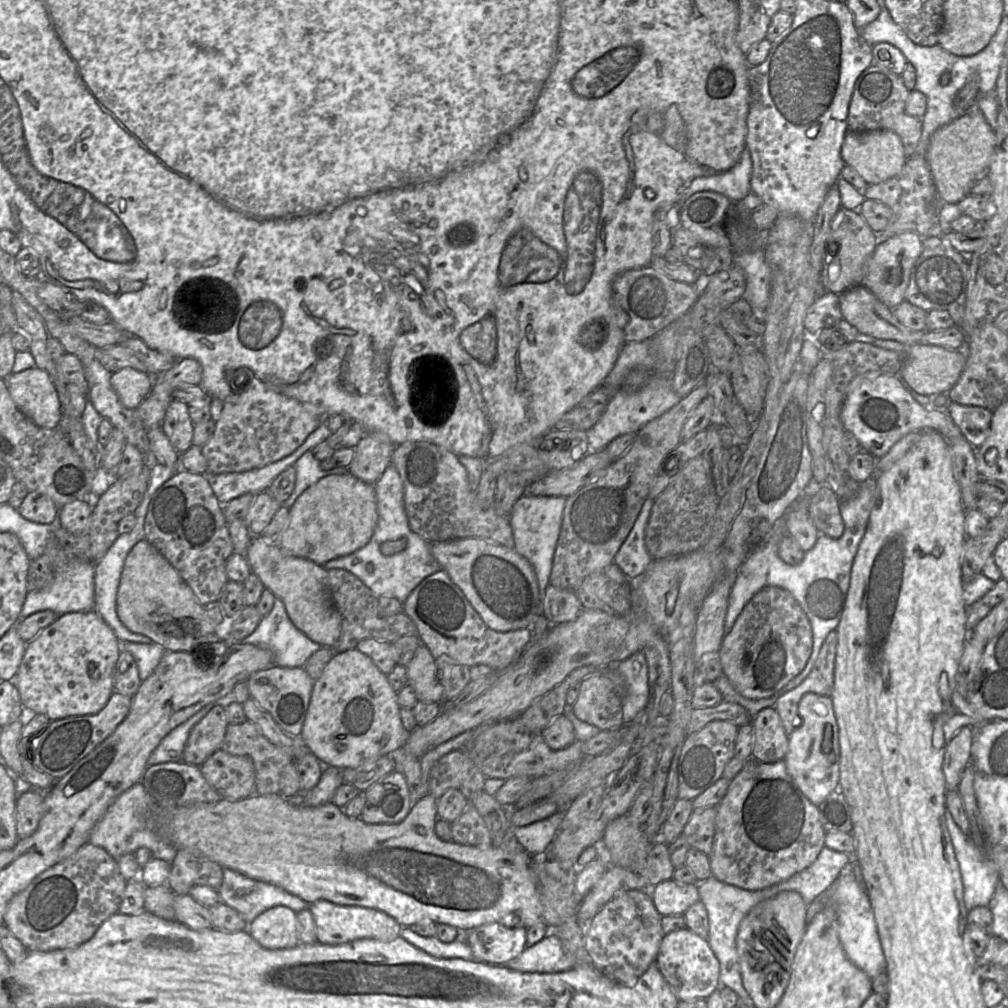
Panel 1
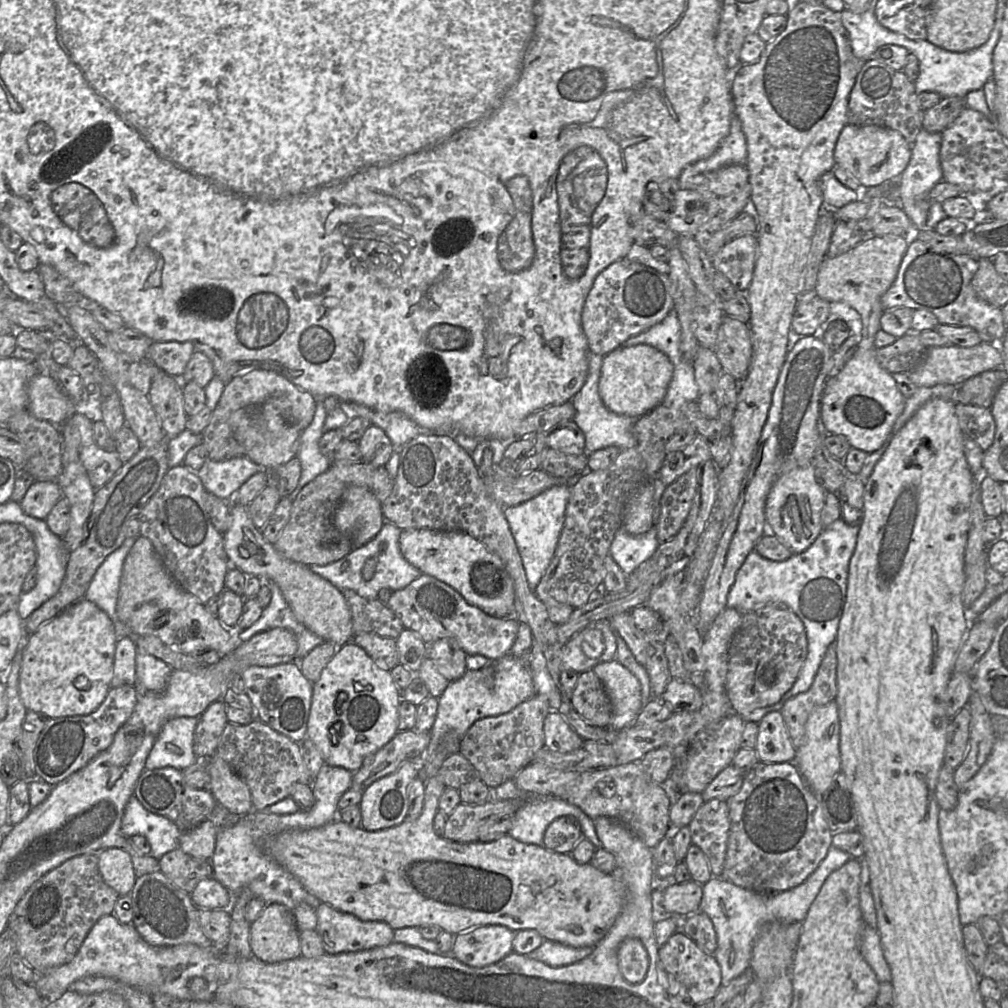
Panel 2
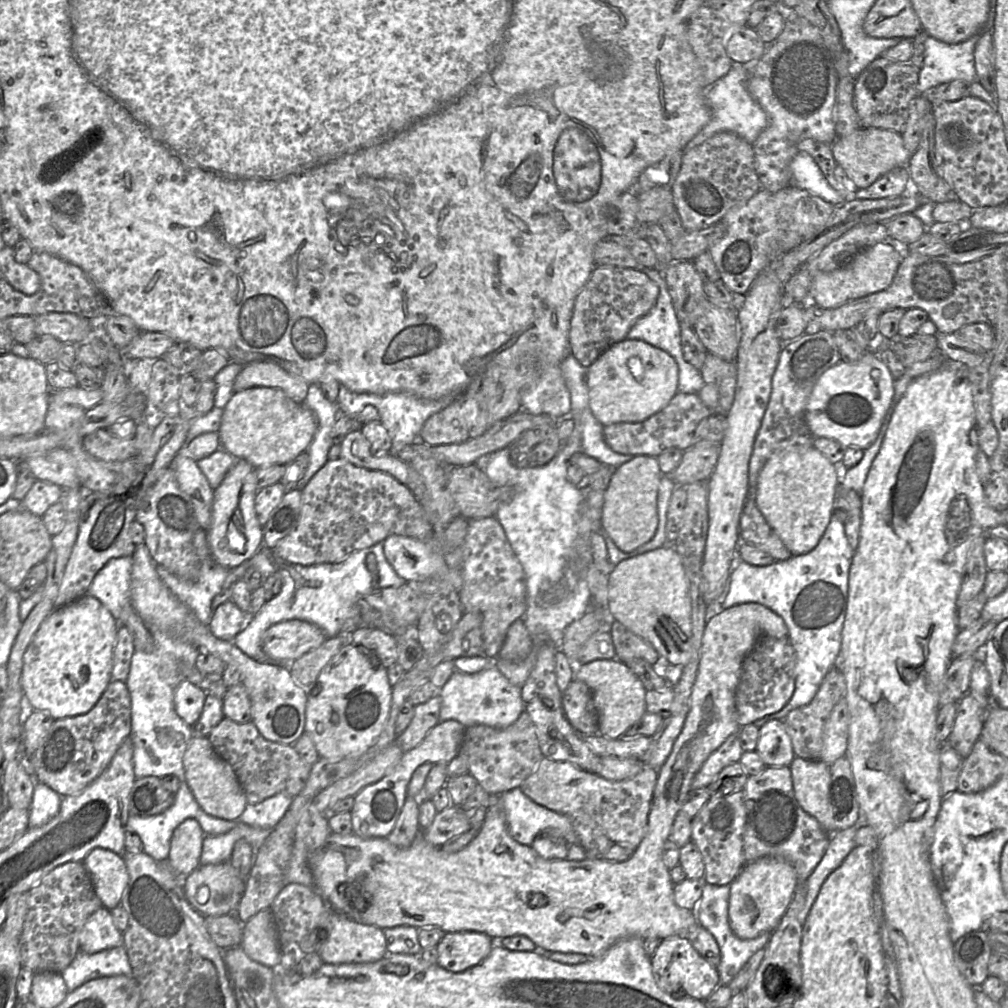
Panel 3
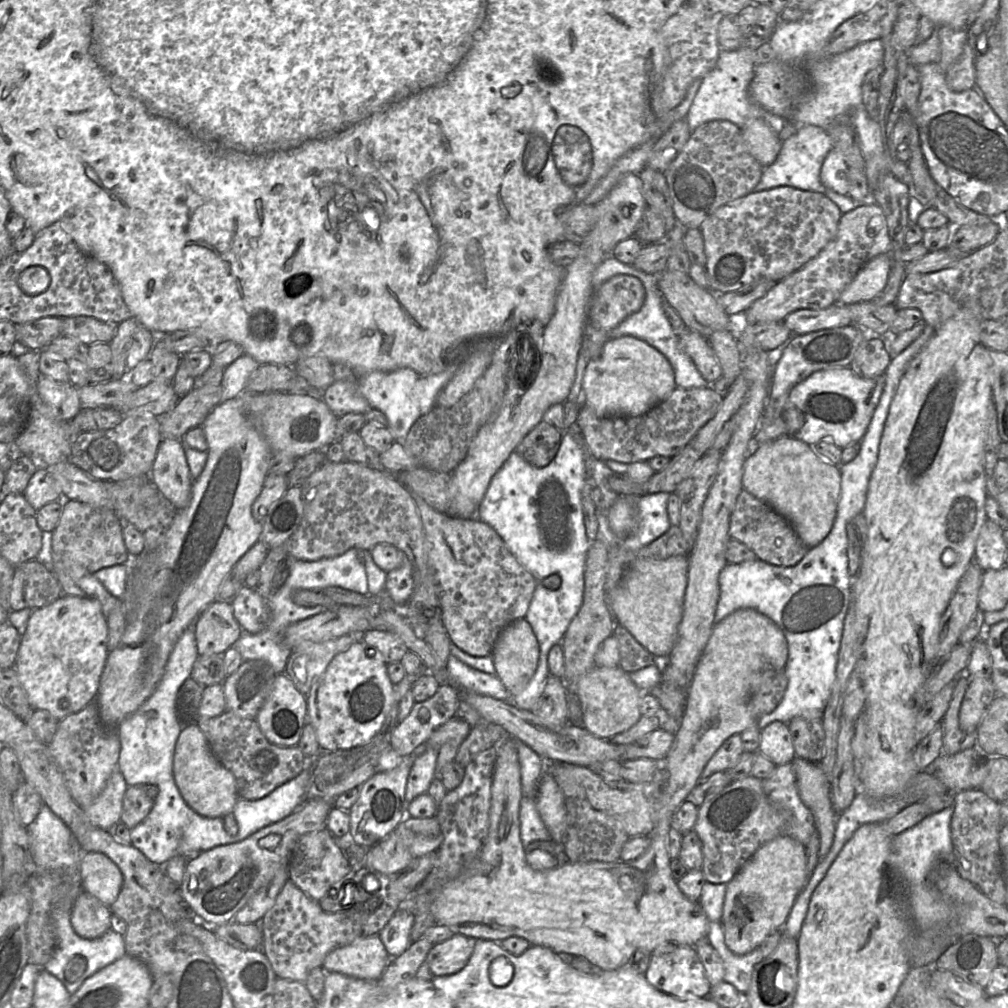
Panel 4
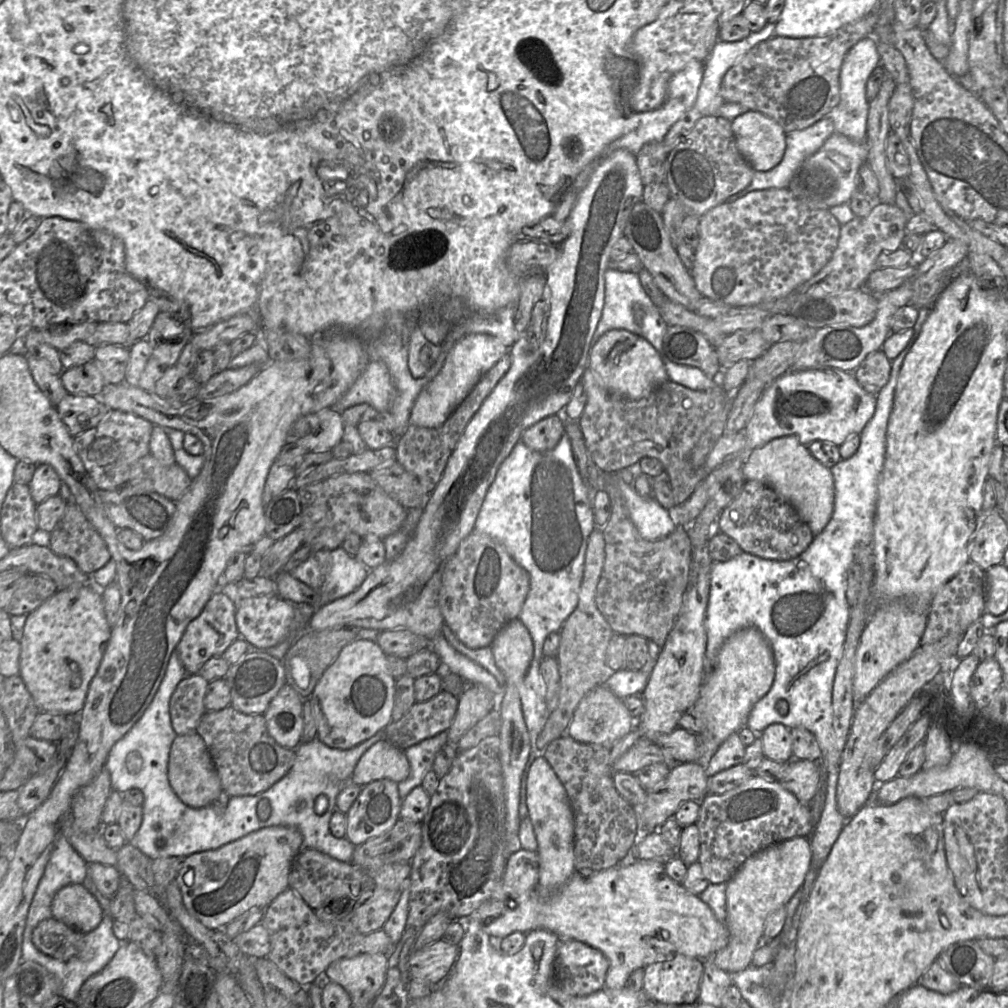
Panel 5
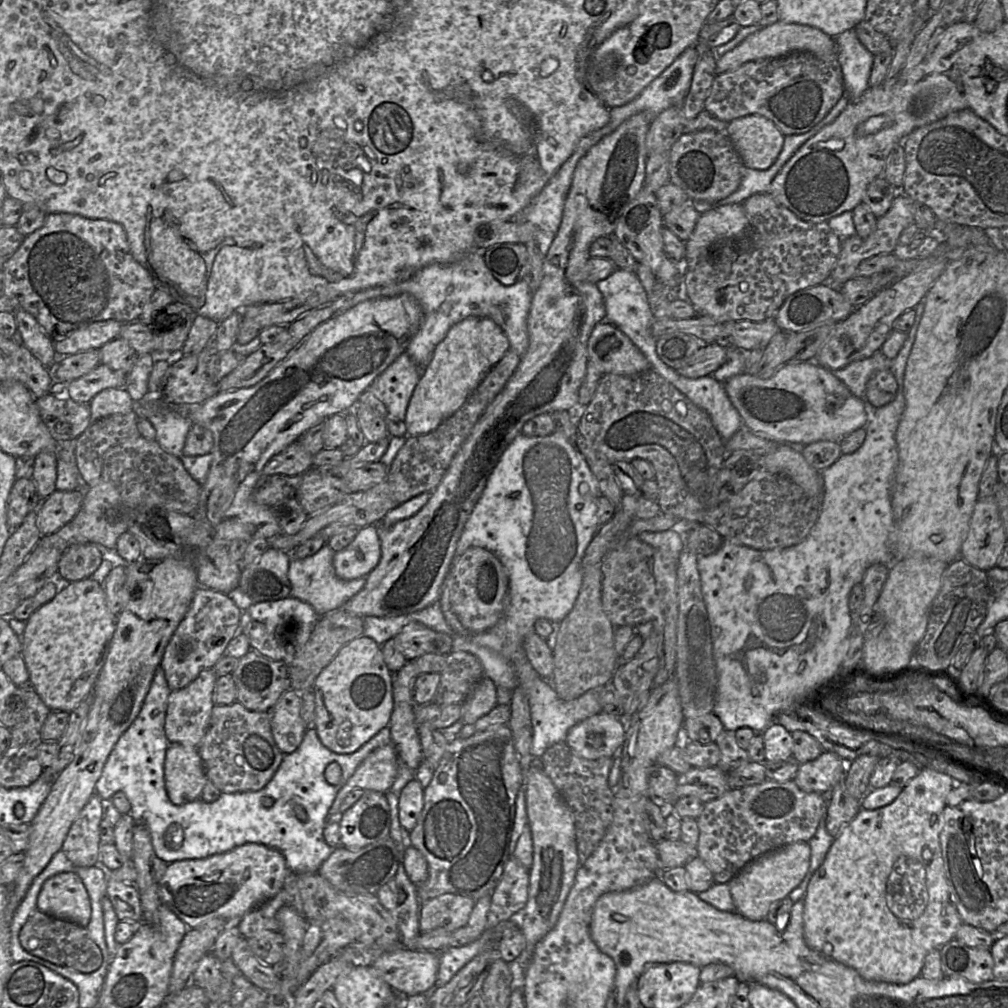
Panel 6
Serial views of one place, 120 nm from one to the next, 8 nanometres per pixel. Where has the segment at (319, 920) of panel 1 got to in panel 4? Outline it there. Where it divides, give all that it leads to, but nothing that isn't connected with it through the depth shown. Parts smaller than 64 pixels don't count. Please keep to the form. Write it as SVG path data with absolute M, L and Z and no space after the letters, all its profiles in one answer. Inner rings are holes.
M379 934L369 935L330 951L323 961L323 968L326 973L340 973L376 982L391 959Z

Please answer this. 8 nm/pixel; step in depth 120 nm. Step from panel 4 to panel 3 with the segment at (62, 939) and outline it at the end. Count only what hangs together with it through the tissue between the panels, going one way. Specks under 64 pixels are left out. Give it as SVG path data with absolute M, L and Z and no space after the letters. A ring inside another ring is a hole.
M121 945L94 954L79 950L74 960L60 974L71 992L96 978L132 976L132 967L125 947Z

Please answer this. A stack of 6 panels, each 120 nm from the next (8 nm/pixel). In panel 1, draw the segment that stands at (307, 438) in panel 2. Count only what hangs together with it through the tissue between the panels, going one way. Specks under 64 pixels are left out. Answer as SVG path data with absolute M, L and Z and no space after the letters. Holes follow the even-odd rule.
M308 450L302 454L295 464L296 470L295 486L291 495L281 504L290 509L295 500L310 486L317 483L320 479L337 474L349 472L348 468L336 467L330 470L322 470L320 461L317 460L312 451Z

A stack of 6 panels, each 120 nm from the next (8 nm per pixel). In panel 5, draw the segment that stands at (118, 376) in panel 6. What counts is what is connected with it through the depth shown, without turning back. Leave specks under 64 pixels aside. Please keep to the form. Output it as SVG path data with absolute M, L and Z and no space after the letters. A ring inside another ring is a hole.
M94 360L83 365L64 369L61 381L69 394L79 396L98 396L106 383Z

